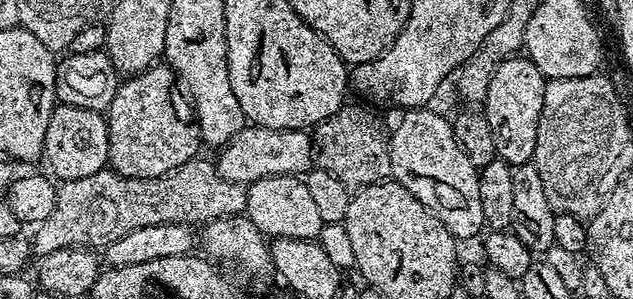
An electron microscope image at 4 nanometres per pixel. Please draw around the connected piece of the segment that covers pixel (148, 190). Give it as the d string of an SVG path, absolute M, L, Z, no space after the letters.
M196 158L177 166L177 170L169 170L169 174L161 174L157 178L124 178L111 171L110 167L101 169L97 174L89 174L89 178L65 180L58 185L55 193L55 209L49 218L34 229L33 248L40 257L53 254L55 250L66 248L106 249L107 245L117 242L117 238L125 238L132 230L142 230L145 226L161 226L162 224L189 224L206 226L212 220L223 216L242 216L247 210L246 187L237 182L229 182L219 173L218 167L204 158Z

